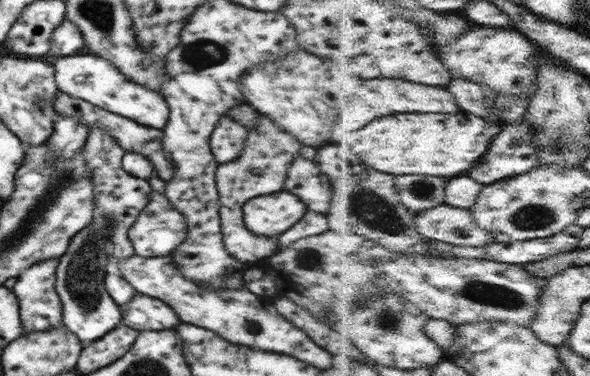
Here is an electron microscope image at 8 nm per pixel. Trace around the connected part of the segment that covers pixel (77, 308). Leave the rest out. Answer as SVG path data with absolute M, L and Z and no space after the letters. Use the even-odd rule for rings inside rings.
M102 219L102 227L92 227L90 225L90 229L81 229L72 239L69 243L68 249L64 252L64 255L62 258L59 259L60 265L58 265L58 271L56 271L56 291L58 292L58 295L60 295L61 304L62 304L62 313L63 313L63 323L62 325L66 326L78 339L81 341L81 343L86 346L93 341L96 341L97 339L100 339L102 336L105 335L105 333L108 333L109 331L112 331L114 328L116 328L118 325L120 325L123 321L122 312L119 308L119 305L112 299L112 296L106 291L105 285L104 285L104 278L107 274L106 271L106 265L108 265L109 258L113 255L113 245L109 238L109 233L106 231L106 227L104 227L106 223L104 223L104 219Z

